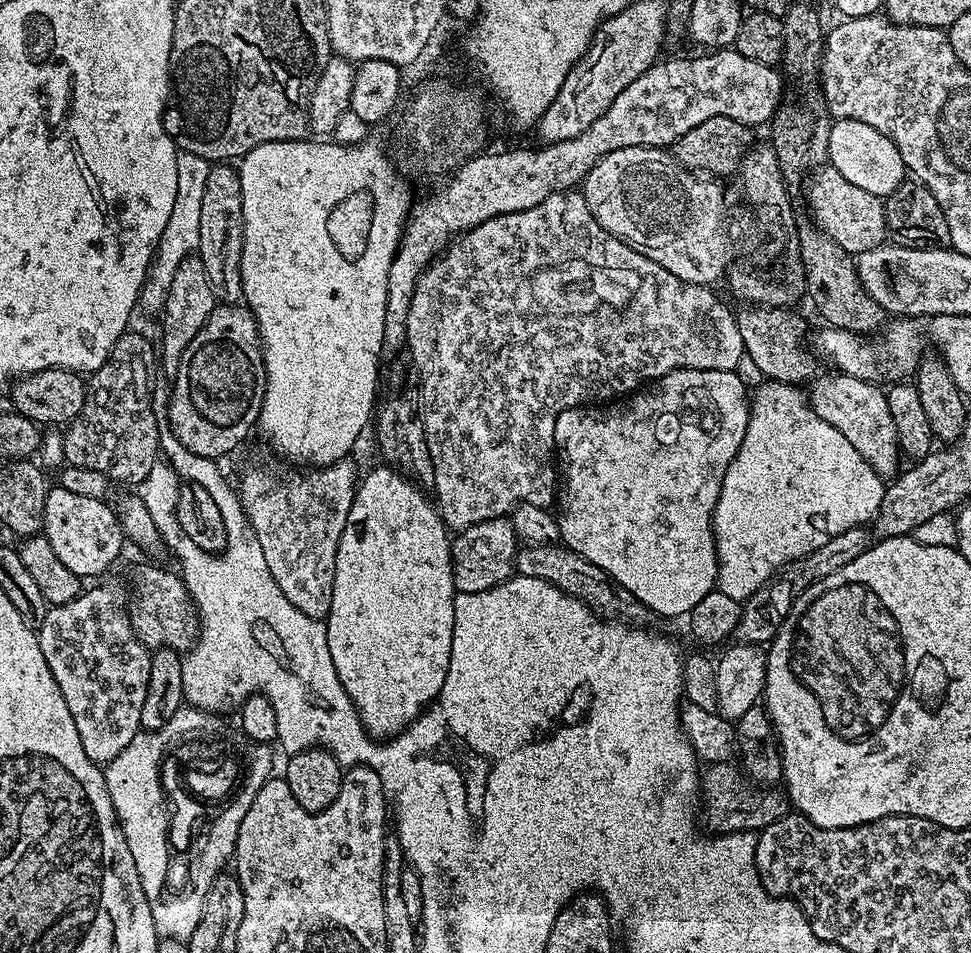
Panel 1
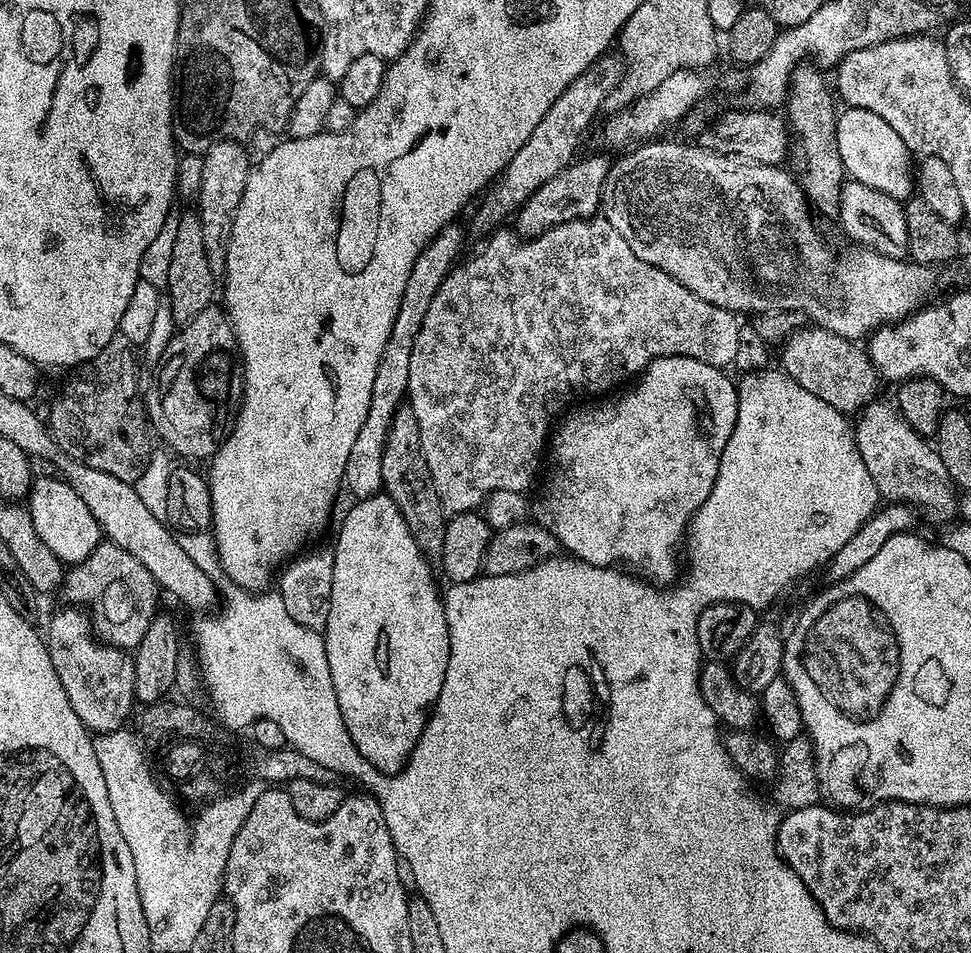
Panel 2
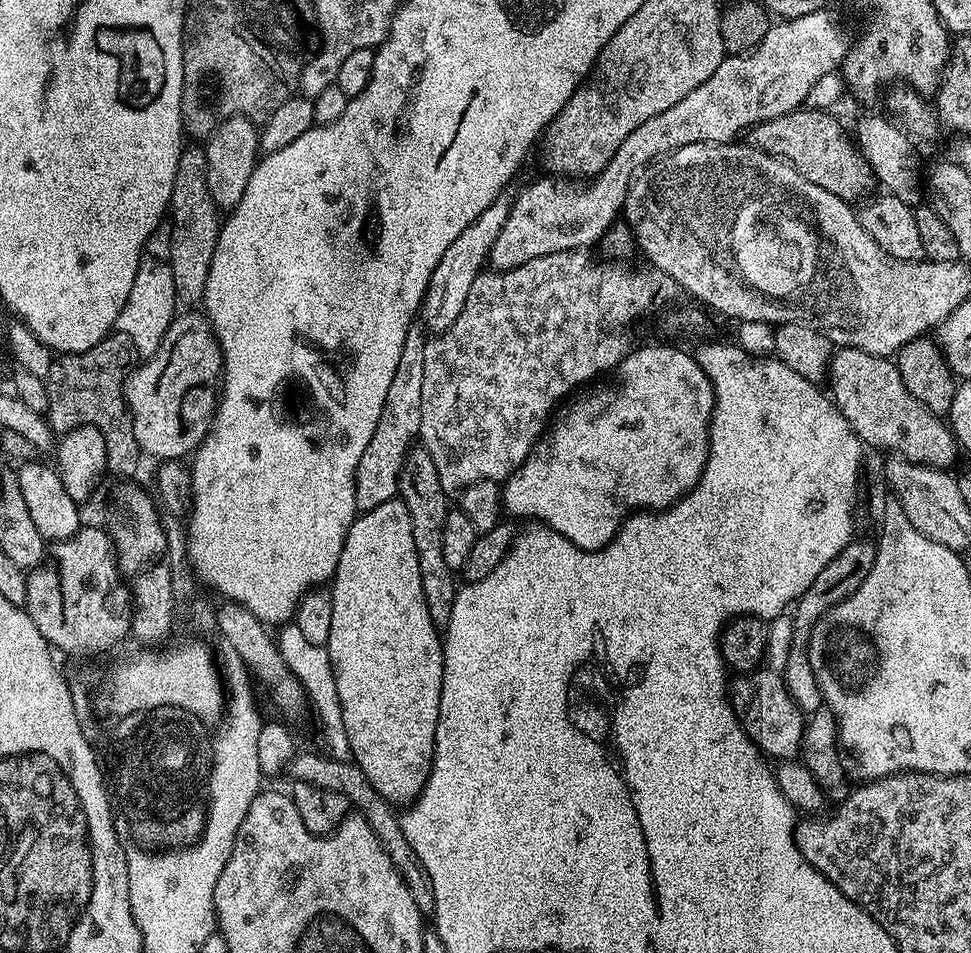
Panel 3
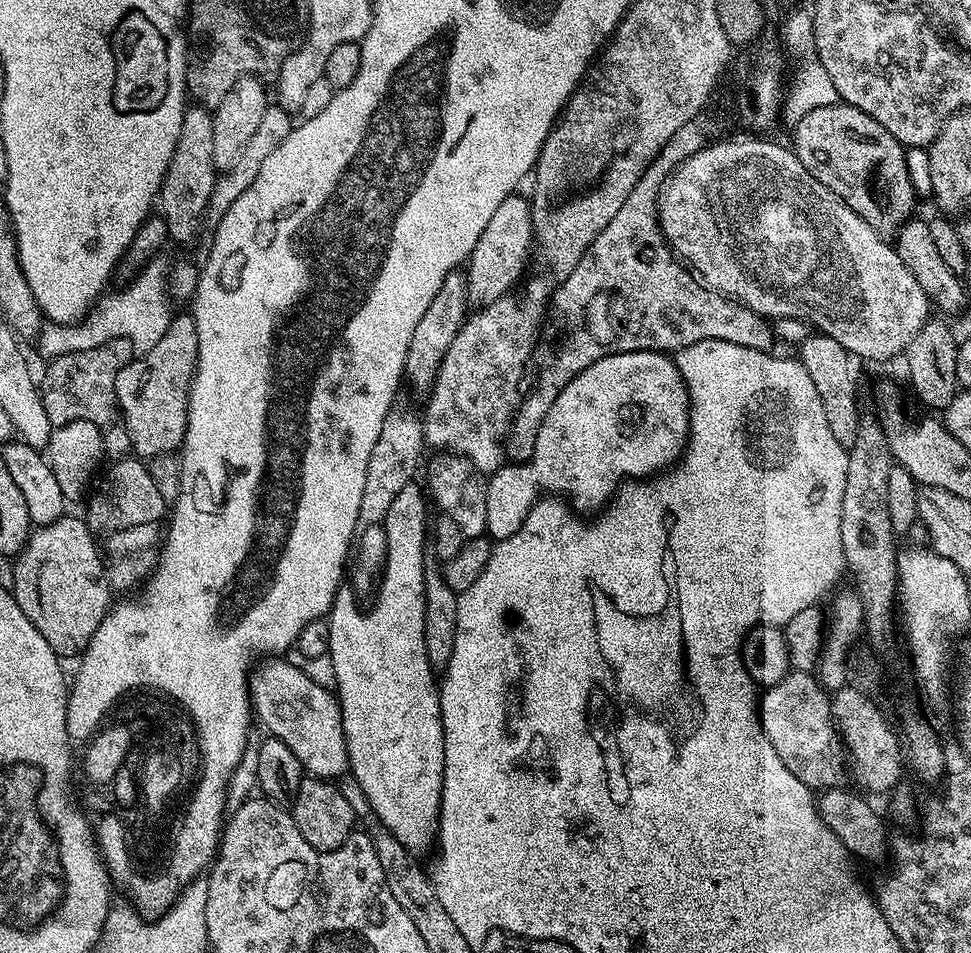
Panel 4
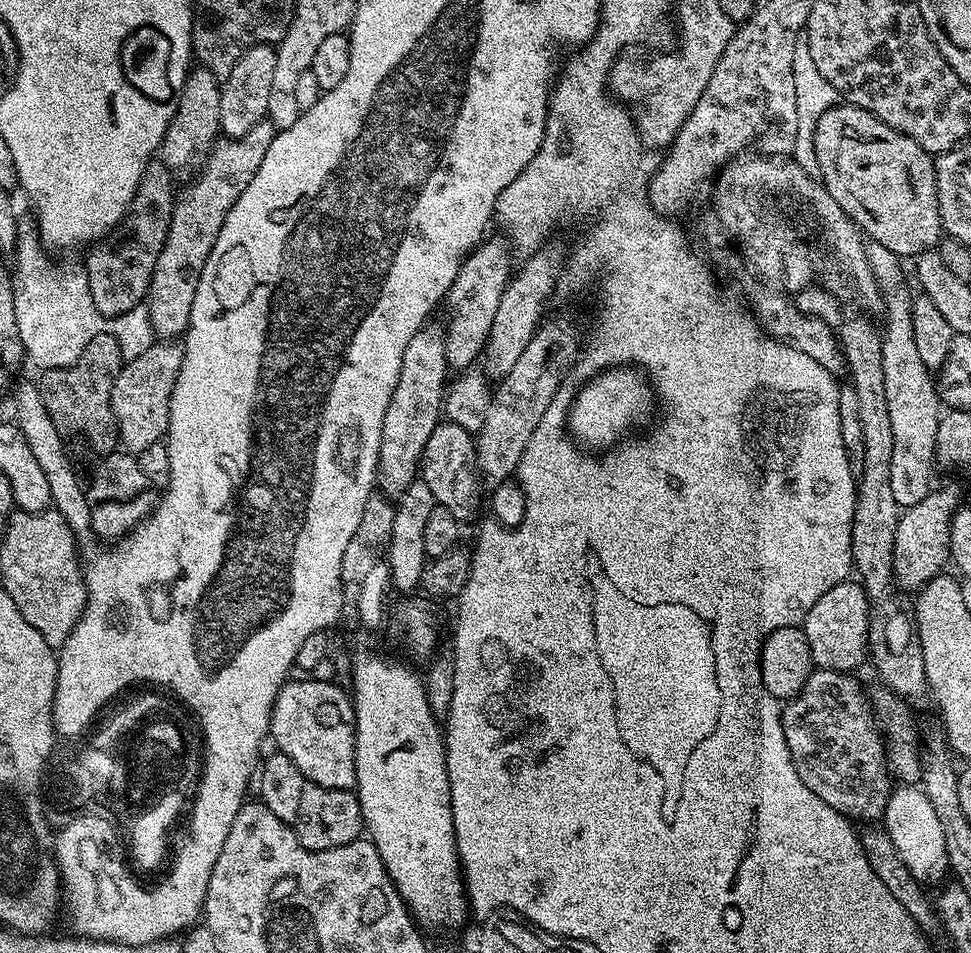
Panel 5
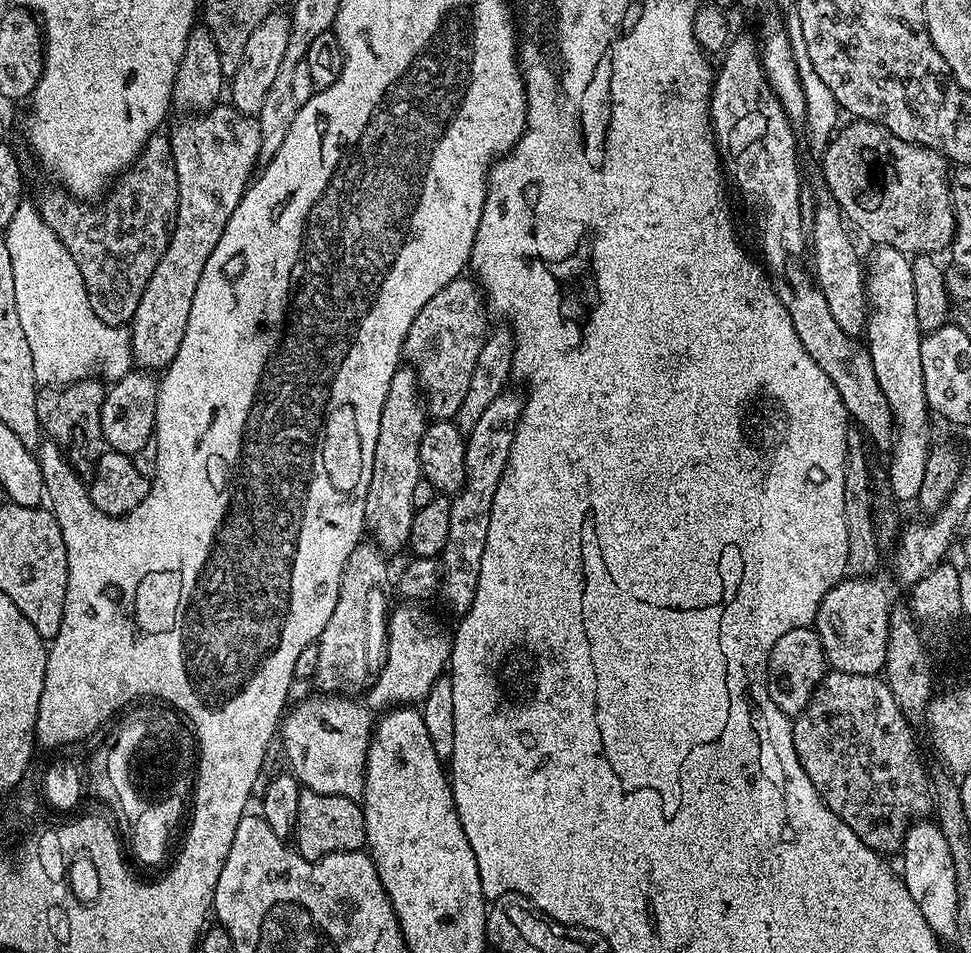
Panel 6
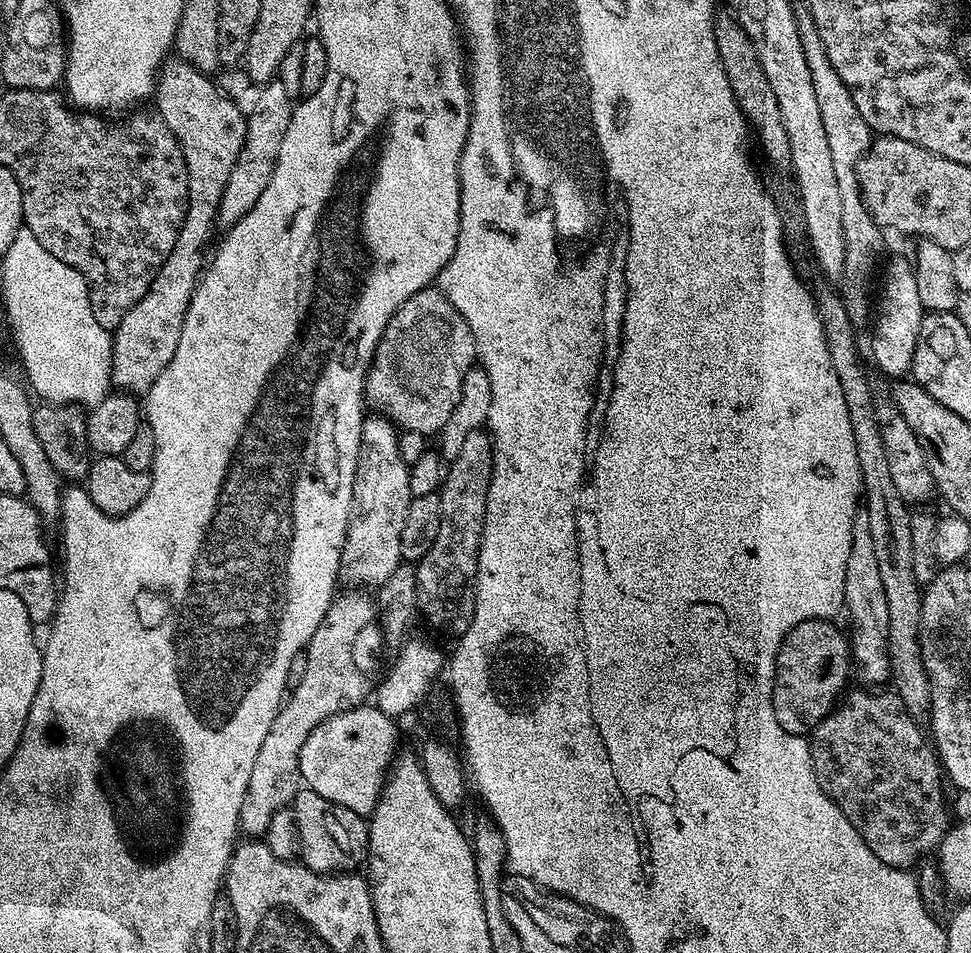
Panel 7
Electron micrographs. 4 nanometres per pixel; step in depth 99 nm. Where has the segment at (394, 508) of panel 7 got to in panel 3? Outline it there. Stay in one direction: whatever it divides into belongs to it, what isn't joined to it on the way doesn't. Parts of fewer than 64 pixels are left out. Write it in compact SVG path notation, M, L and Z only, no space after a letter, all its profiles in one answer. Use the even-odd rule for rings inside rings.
M502 194L490 206L486 206L486 210L482 210L482 214L478 214L478 218L474 218L474 222L470 222L470 226L466 226L466 230L462 230L462 234L458 234L454 242L450 242L446 254L442 254L438 266L434 266L434 274L430 278L428 289L424 291L424 302L418 313L419 319L424 319L423 327L429 333L445 332L447 328L454 326L458 314L462 314L462 306L470 295L470 286L474 278L485 271L494 238L498 238L502 226L506 226L508 207L511 204L512 196Z

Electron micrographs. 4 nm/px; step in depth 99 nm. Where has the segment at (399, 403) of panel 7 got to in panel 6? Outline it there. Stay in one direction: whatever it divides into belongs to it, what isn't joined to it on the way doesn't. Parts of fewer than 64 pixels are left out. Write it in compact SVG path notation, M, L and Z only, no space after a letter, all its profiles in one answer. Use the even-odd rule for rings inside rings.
M457 278L451 280L414 318L414 322L408 331L408 337L404 339L403 355L408 356L414 362L416 378L420 382L422 399L426 405L426 412L432 420L452 420L456 415L458 406L462 406L462 398L466 398L466 390L470 390L470 374L474 374L474 366L478 362L478 350L482 350L486 339L484 332L484 312L486 316L486 304L482 299L482 293L477 281L472 278Z

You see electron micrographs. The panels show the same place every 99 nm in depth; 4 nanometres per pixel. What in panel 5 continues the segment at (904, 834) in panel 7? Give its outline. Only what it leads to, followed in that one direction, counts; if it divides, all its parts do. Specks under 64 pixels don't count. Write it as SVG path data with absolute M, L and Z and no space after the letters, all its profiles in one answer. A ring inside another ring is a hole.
M825 668L810 673L802 690L783 709L784 737L798 778L826 806L853 822L876 822L886 810L894 777L888 767L884 734L869 693L866 688L864 692L856 678L847 672Z

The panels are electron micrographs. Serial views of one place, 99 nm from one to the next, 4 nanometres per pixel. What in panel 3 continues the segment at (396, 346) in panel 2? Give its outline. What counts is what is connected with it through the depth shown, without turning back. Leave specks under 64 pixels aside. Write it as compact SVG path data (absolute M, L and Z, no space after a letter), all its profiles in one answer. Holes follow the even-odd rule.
M419 327L408 329L406 342L402 342L402 354L398 357L398 366L394 378L390 381L390 390L386 390L386 402L382 406L382 418L370 434L370 442L358 458L358 470L354 482L354 502L360 512L369 512L382 502L397 499L400 491L400 471L409 448L420 435L422 422L422 358L426 336Z

